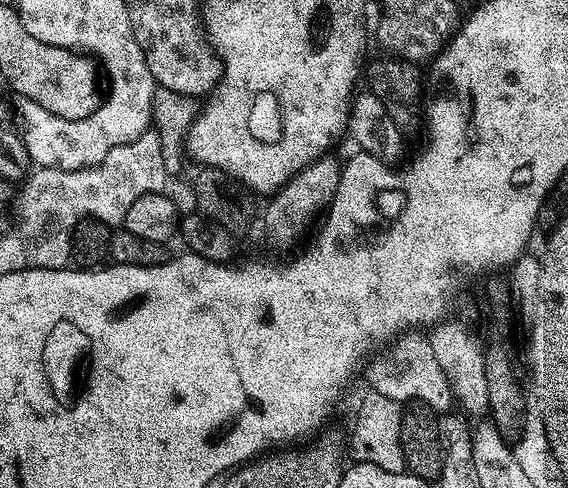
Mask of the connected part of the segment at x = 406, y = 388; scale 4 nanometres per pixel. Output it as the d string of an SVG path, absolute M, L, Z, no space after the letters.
M403 331L387 347L384 353L366 362L367 381L374 392L400 403L422 403L436 411L442 411L450 405L453 387L437 363L437 355L433 355L430 336L423 334L422 337L419 331Z

